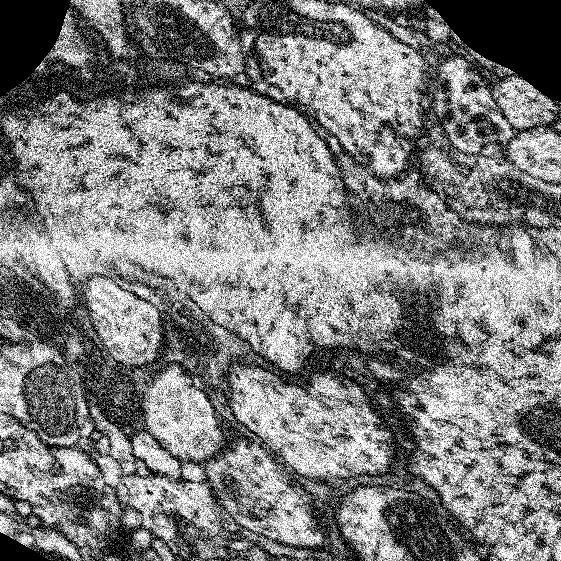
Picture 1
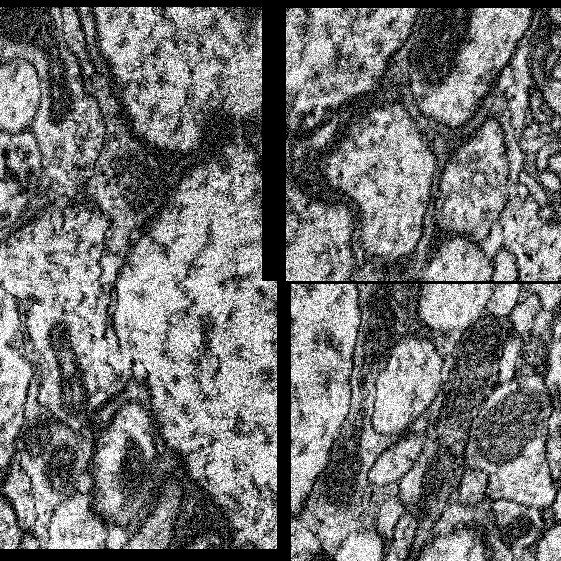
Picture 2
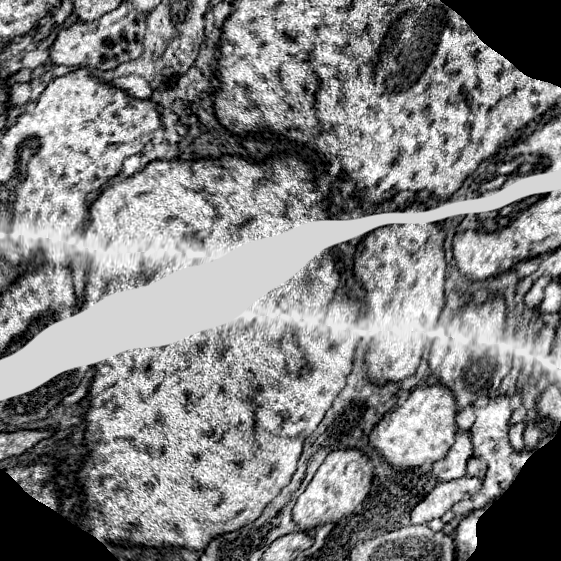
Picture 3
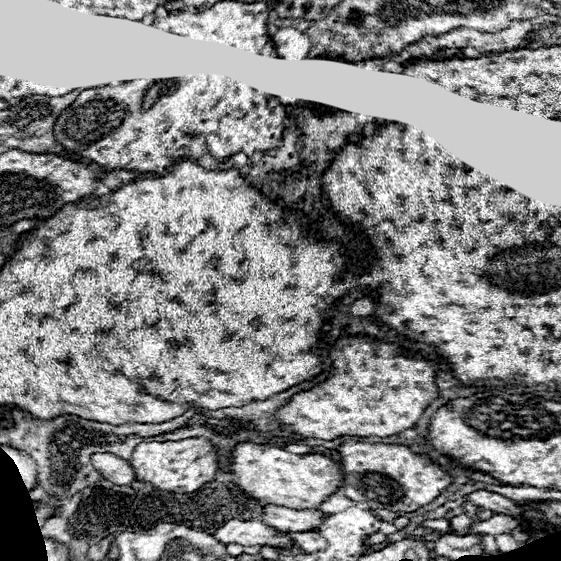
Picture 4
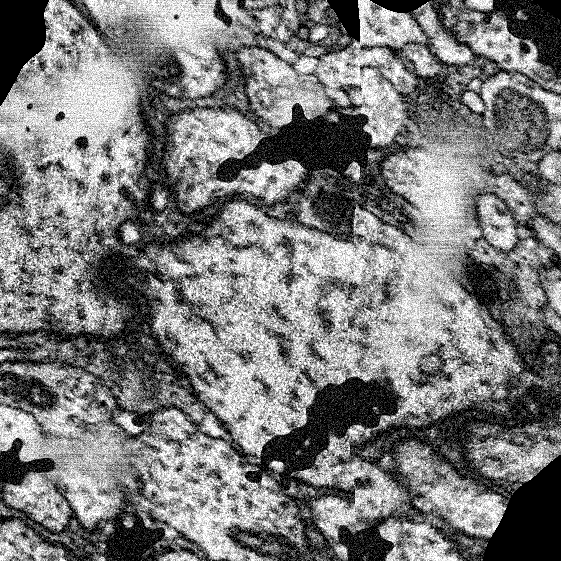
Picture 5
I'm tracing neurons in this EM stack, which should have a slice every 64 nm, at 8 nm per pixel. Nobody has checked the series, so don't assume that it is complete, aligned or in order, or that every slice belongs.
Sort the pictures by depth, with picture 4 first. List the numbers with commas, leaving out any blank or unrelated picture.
4, 3, 1, 2, 5

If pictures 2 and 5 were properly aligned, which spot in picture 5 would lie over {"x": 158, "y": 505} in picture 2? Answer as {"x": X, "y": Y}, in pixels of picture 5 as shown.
{"x": 430, "y": 473}

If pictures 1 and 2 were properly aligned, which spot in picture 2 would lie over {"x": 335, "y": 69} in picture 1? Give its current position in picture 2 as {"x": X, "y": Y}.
{"x": 58, "y": 295}

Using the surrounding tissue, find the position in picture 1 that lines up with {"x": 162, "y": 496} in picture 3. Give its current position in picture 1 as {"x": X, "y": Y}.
{"x": 56, "y": 152}

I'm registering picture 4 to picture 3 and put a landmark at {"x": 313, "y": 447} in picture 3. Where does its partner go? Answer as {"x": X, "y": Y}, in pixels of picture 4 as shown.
{"x": 195, "y": 420}

